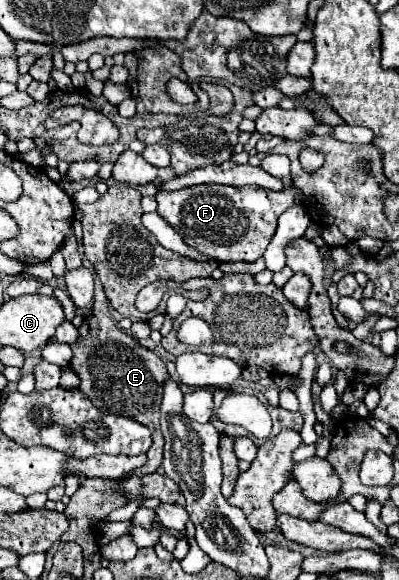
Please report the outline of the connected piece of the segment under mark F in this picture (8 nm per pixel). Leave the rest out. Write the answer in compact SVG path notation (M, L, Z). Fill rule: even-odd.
M194 185L180 191L158 191L158 215L168 221L186 245L216 261L256 261L276 233L276 219L292 205L302 203L294 187L278 193L258 187Z

